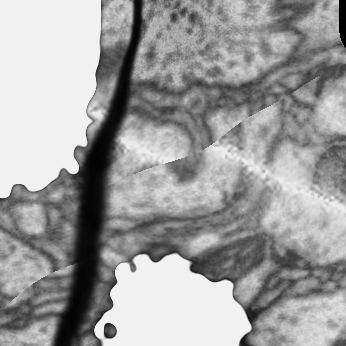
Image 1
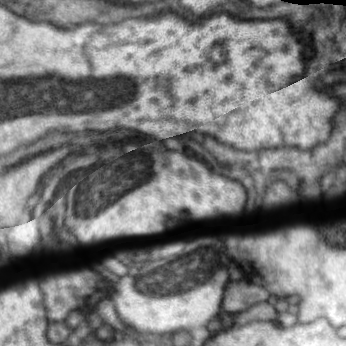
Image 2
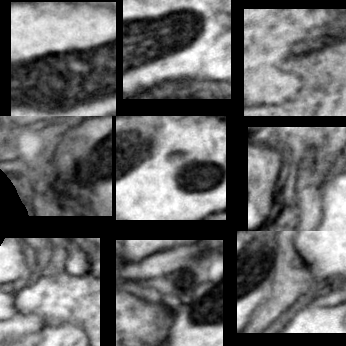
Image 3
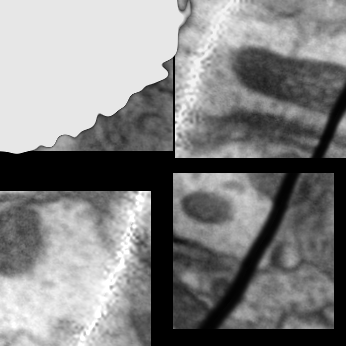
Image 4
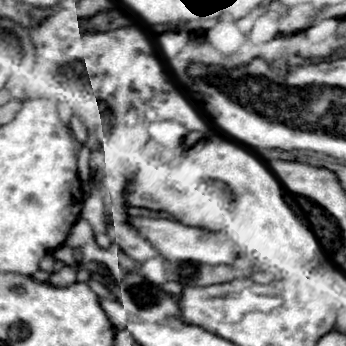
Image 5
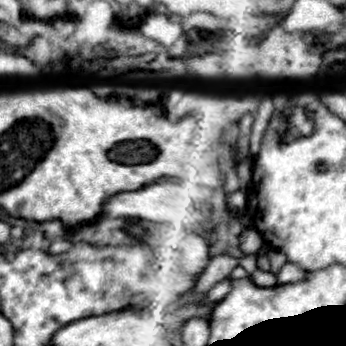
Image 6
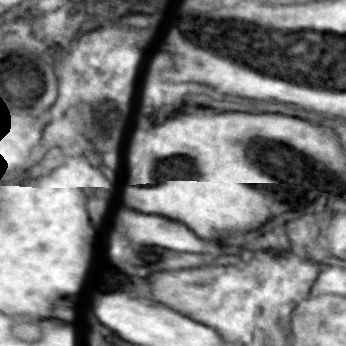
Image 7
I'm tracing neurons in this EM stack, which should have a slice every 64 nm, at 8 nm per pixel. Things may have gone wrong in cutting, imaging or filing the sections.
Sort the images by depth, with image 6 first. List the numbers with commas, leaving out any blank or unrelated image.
6, 5, 7, 3, 4, 2, 1

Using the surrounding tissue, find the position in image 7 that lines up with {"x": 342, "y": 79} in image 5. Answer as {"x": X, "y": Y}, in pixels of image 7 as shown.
{"x": 332, "y": 26}

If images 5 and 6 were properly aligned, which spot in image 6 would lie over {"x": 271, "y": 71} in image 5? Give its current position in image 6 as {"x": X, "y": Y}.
{"x": 54, "y": 50}

